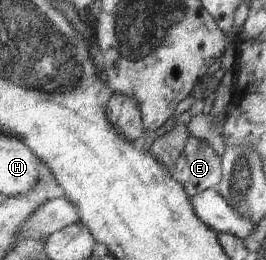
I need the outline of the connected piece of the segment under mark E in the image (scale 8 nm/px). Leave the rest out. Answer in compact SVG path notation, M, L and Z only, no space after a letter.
M189 137L172 176L193 197L218 186L223 174L222 160L208 140Z

